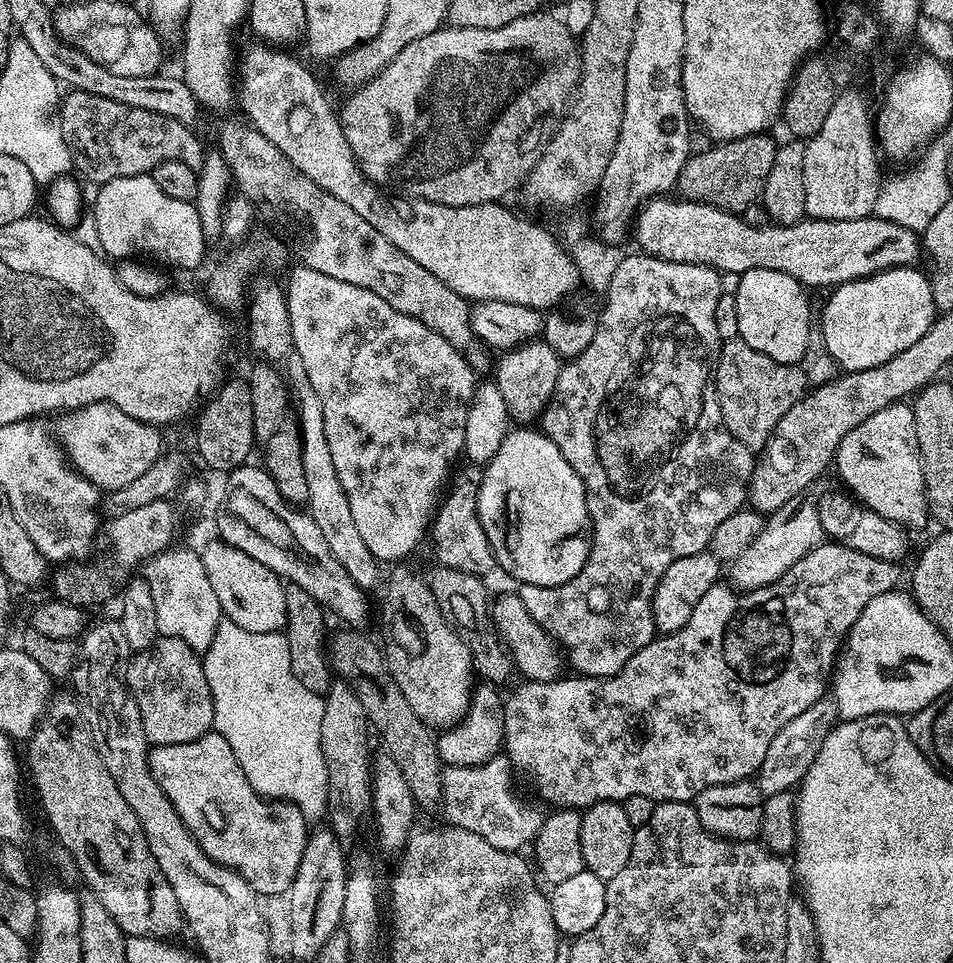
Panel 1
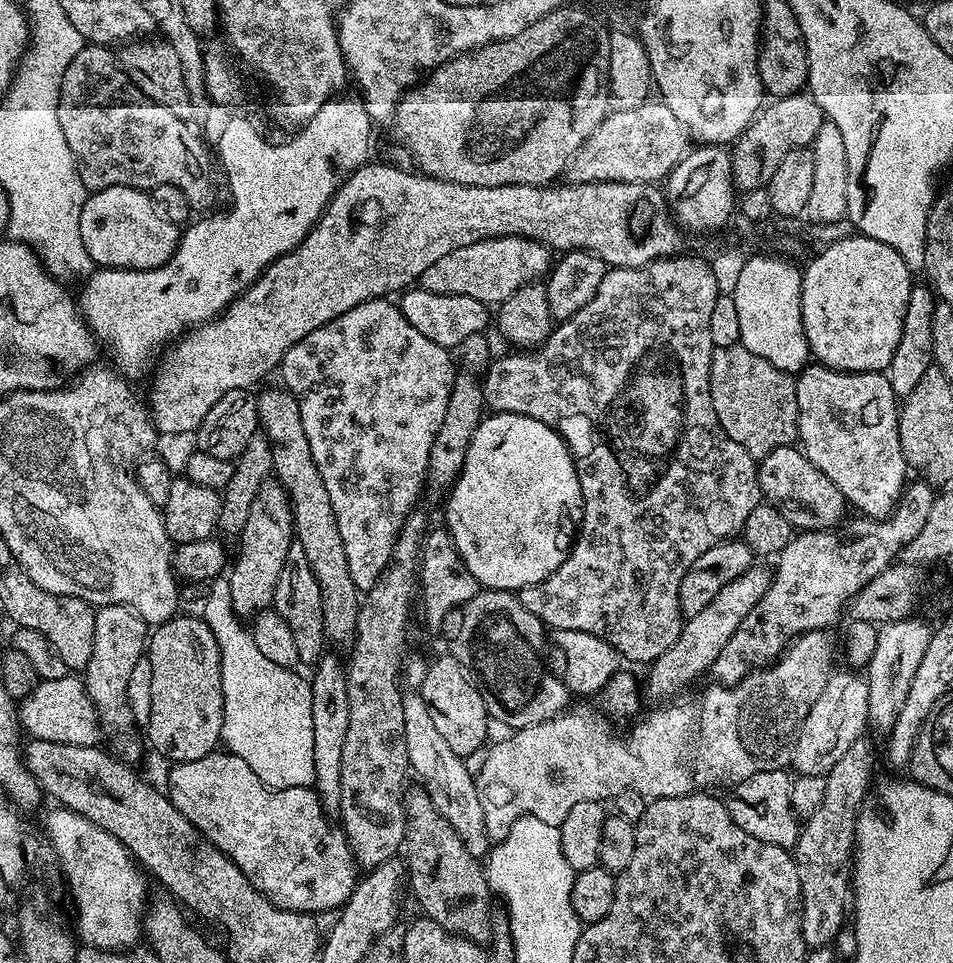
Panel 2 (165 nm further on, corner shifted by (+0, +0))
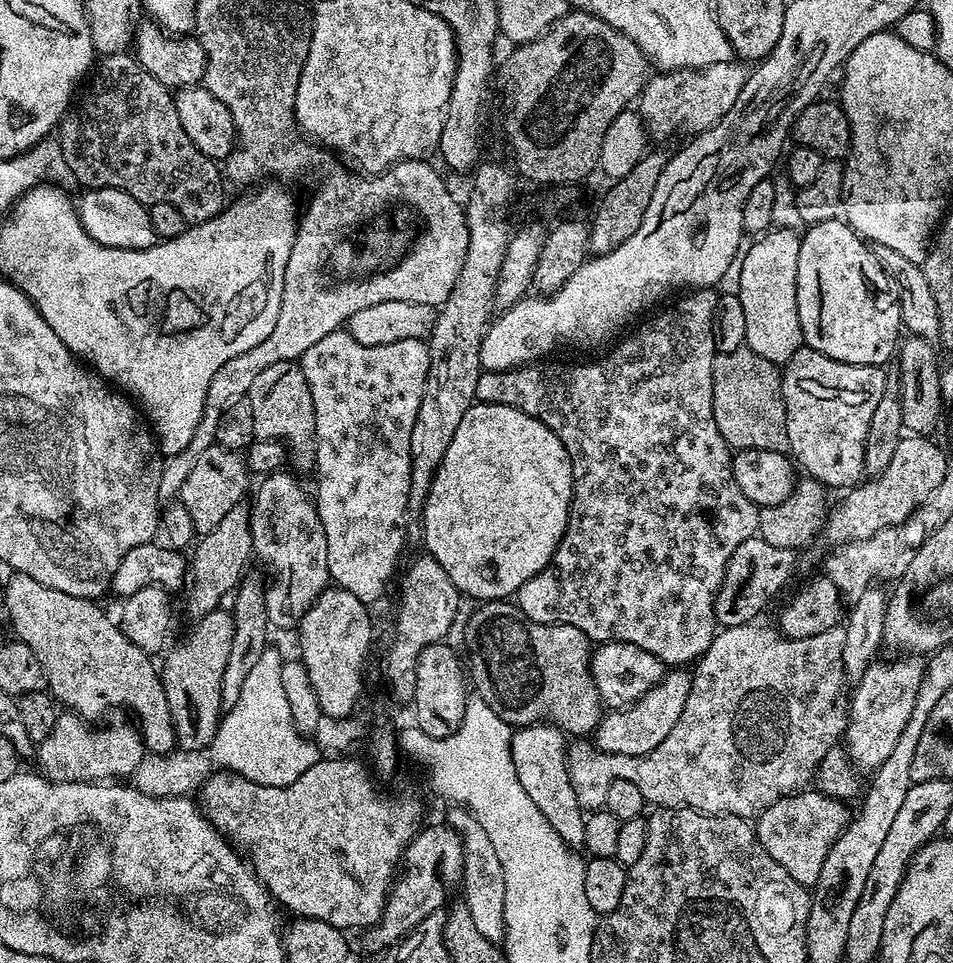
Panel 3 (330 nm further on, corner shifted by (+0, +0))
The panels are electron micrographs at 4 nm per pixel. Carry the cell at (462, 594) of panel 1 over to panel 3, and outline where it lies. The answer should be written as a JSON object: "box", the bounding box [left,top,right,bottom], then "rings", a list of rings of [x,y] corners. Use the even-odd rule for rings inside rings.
{"box":[464,599,602,738],"rings":[[[507,599],[490,600],[476,606],[469,614],[468,625],[464,628],[464,648],[468,651],[466,672],[475,695],[481,696],[486,706],[490,706],[490,710],[494,710],[494,714],[506,723],[513,726],[541,722],[554,724],[569,737],[576,736],[572,738],[587,737],[584,736],[587,732],[588,735],[595,733],[600,725],[602,705],[598,686],[588,665],[593,645],[588,636],[578,630],[578,626],[534,622]]]}

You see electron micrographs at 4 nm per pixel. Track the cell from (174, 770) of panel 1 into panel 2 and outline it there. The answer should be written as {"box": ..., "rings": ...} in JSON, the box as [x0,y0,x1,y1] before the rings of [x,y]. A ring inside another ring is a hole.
{"box":[166,750,358,914],"rings":[[[227,750],[214,751],[206,758],[194,758],[194,762],[176,762],[169,768],[172,769],[168,772],[168,788],[166,787],[166,795],[168,799],[172,801],[172,805],[175,806],[210,843],[214,846],[218,846],[218,850],[222,850],[226,853],[234,862],[234,866],[238,866],[238,870],[242,870],[242,874],[246,874],[246,878],[249,882],[251,882],[271,904],[276,904],[278,907],[285,908],[291,912],[303,912],[305,914],[317,914],[316,912],[328,912],[331,908],[333,908],[333,910],[343,908],[345,902],[350,898],[350,894],[356,888],[358,865],[354,857],[352,857],[352,846],[348,843],[348,837],[345,836],[343,827],[337,826],[329,818],[322,806],[320,796],[316,793],[315,787],[268,788],[258,778],[258,774],[254,774],[254,770],[250,770],[250,766],[246,766],[246,762],[242,762],[242,758],[238,758],[233,752]]]}

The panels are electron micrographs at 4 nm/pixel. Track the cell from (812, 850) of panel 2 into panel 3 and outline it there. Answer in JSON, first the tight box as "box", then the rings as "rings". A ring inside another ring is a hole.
{"box":[843,654,925,770],"rings":[[[916,654],[901,655],[901,660],[877,659],[862,674],[860,680],[855,681],[853,690],[850,692],[850,703],[848,704],[848,726],[844,730],[843,743],[848,749],[848,757],[852,759],[857,769],[875,770],[890,758],[898,737],[902,730],[906,730],[906,722],[910,722],[910,714],[914,712],[914,702],[918,698],[918,686],[924,677],[925,661]]]}

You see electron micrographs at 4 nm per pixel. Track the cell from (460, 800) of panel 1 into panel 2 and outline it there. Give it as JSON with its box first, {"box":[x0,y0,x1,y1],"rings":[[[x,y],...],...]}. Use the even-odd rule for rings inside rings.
{"box":[475,631,834,842],"rings":[[[827,631],[804,632],[796,637],[780,653],[778,659],[762,668],[755,669],[746,678],[742,678],[737,684],[717,683],[716,688],[708,688],[700,696],[697,704],[680,704],[677,708],[664,708],[661,712],[653,714],[649,720],[644,720],[641,724],[636,724],[625,736],[612,736],[612,732],[604,724],[595,724],[588,716],[568,716],[569,714],[557,714],[548,717],[547,720],[538,722],[534,726],[515,729],[505,740],[500,740],[488,753],[483,753],[478,771],[475,773],[476,789],[482,802],[482,814],[486,822],[486,834],[489,841],[495,842],[506,838],[510,826],[519,816],[533,816],[542,818],[542,822],[550,822],[550,826],[560,827],[560,823],[570,814],[570,810],[578,802],[590,802],[598,800],[601,802],[611,801],[622,790],[638,790],[638,794],[647,796],[649,800],[661,800],[662,798],[674,798],[675,796],[685,796],[697,790],[712,790],[717,784],[720,788],[731,790],[736,785],[746,782],[746,778],[754,778],[754,774],[762,774],[766,770],[787,769],[792,762],[792,751],[796,745],[796,736],[800,733],[802,722],[806,714],[810,714],[810,706],[818,702],[818,694],[826,690],[826,682],[831,678],[834,665],[832,665],[832,640],[828,637]]]}

